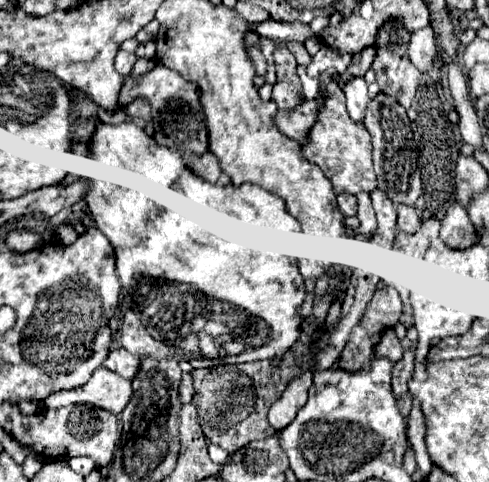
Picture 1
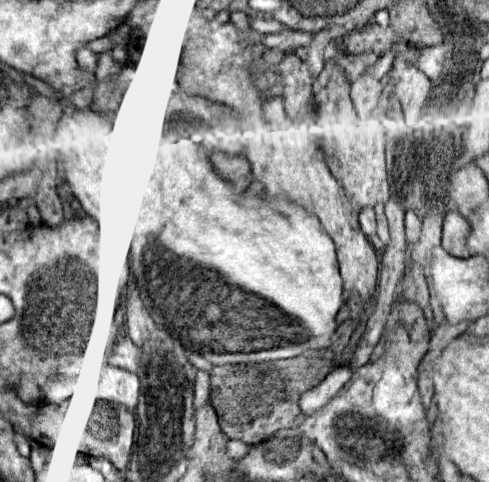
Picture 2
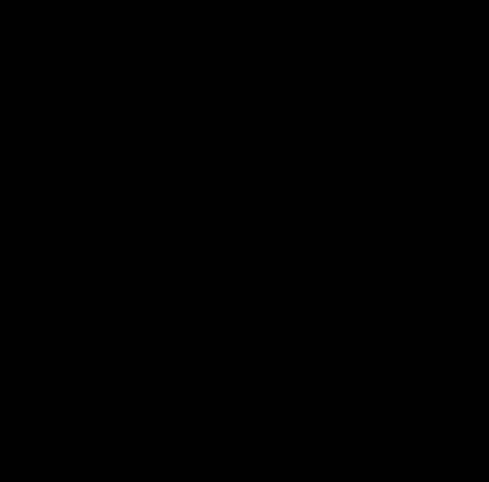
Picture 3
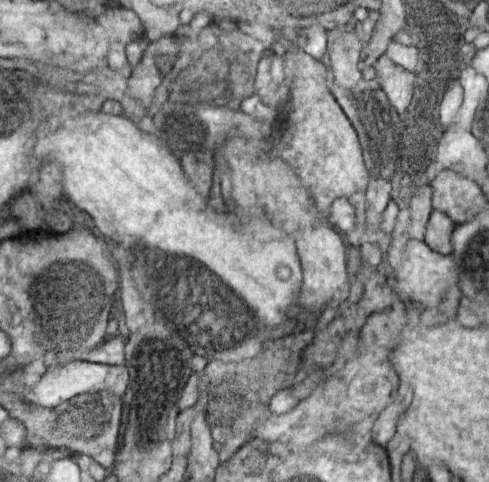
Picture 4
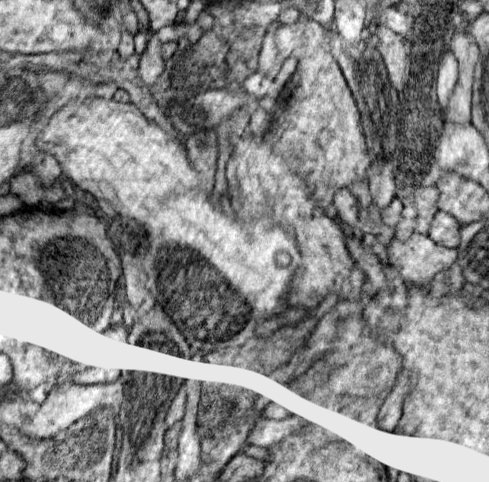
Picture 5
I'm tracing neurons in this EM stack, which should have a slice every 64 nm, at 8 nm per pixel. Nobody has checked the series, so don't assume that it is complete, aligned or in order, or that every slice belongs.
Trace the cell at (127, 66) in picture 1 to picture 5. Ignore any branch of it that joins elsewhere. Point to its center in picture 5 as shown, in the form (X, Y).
(126, 48)

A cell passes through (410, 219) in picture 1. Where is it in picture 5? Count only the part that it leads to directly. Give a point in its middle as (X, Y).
(391, 216)

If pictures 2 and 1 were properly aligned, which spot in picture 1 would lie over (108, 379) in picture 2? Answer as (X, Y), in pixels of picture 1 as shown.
(94, 382)

